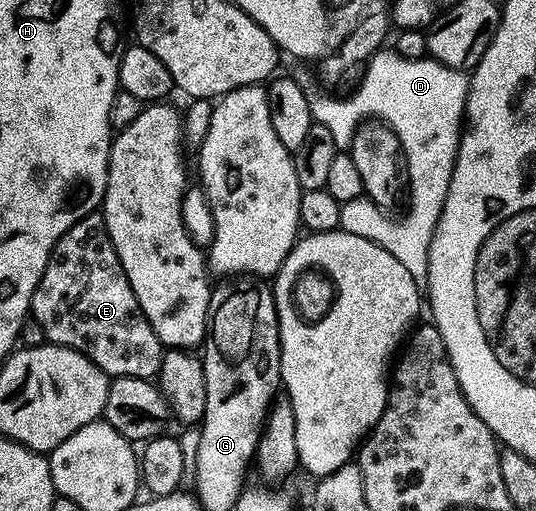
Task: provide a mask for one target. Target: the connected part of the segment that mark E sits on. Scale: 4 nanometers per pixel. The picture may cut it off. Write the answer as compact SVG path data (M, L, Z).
M94 212L83 216L83 220L79 220L75 224L71 224L71 228L67 228L67 232L63 232L63 236L55 244L55 248L51 252L51 256L47 260L47 268L43 272L43 276L39 280L39 284L33 293L33 299L29 305L32 321L37 321L37 326L46 334L48 341L55 346L66 346L72 350L78 350L83 356L87 356L99 367L104 374L109 375L110 379L122 378L123 376L135 376L136 378L156 379L161 373L161 355L163 347L159 336L155 336L155 328L151 328L151 324L147 320L147 316L143 316L143 308L139 308L139 300L135 300L135 292L131 292L131 284L127 280L127 276L123 272L123 268L119 264L119 256L115 252L115 248L111 244L111 240L105 231L105 217L99 212Z

